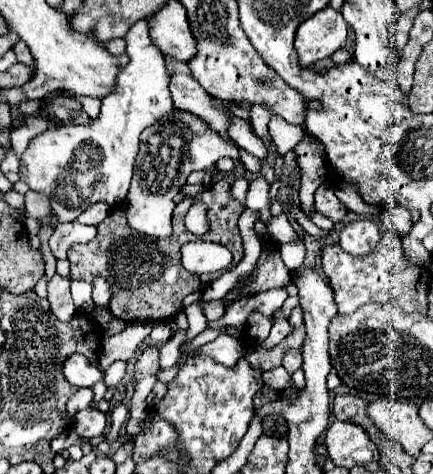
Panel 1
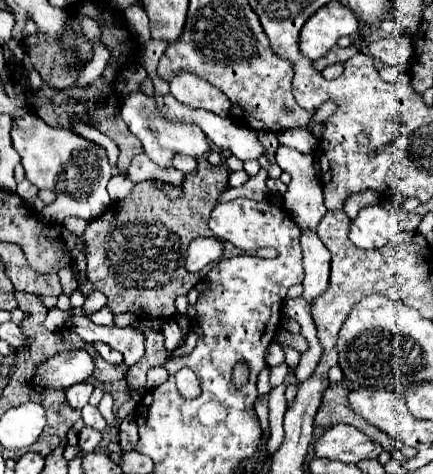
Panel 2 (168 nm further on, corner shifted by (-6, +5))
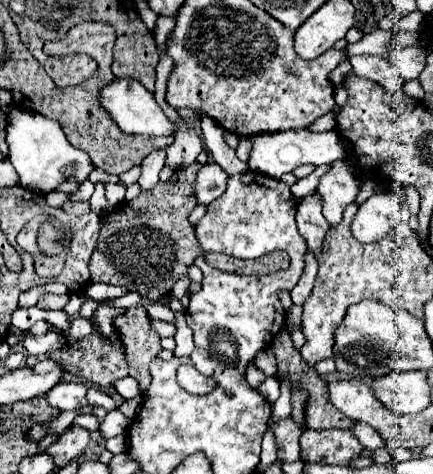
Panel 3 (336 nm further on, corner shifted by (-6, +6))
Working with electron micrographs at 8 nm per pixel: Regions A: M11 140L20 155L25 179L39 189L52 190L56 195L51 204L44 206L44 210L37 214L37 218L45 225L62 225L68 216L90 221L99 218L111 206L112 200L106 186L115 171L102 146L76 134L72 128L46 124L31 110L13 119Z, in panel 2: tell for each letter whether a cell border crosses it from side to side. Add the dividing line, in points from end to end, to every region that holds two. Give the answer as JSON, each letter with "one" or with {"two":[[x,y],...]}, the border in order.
{"A":"one"}

